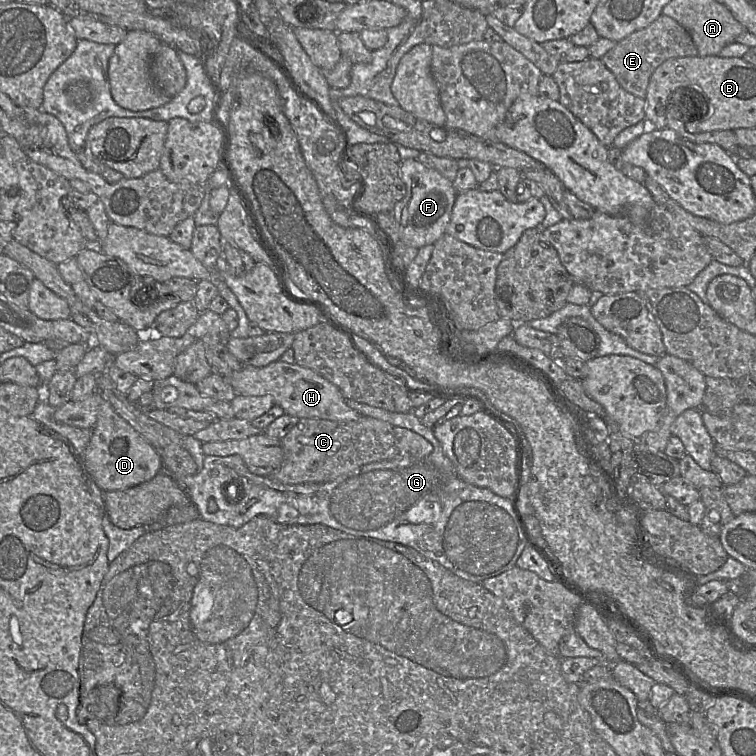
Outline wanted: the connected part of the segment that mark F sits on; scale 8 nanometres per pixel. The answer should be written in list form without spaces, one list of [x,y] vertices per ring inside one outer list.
[[[417,158],[403,160],[400,173],[406,185],[406,194],[392,210],[392,215],[398,224],[398,239],[407,246],[417,249],[434,244],[446,233],[458,191],[454,188],[453,181],[425,166]]]

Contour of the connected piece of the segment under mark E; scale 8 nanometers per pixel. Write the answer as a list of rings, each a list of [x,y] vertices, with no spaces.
[[[661,14],[647,27],[616,42],[600,60],[614,74],[624,90],[645,99],[649,80],[658,66],[671,58],[697,55],[698,50],[691,35],[673,18]]]

